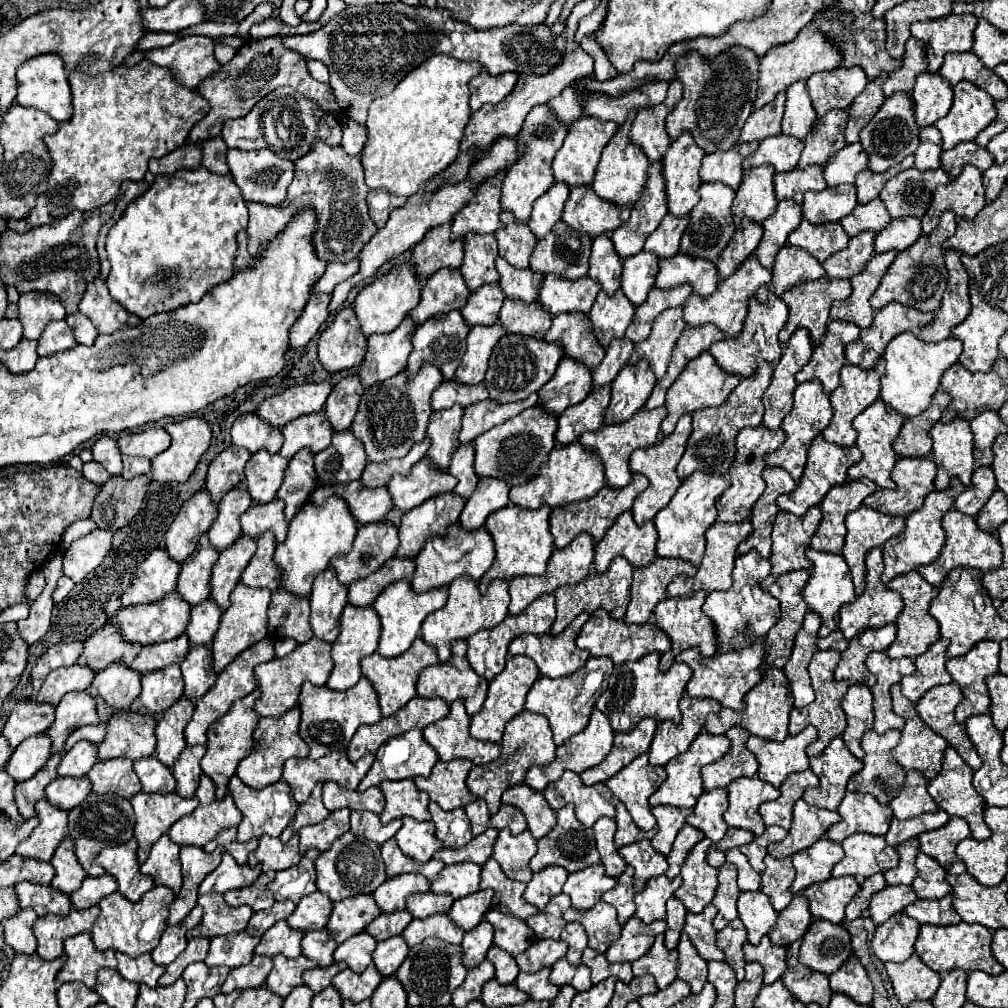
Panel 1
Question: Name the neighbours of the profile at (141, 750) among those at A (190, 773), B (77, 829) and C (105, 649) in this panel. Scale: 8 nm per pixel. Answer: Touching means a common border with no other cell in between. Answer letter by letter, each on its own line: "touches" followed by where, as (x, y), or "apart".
A: apart
B: apart
C: apart

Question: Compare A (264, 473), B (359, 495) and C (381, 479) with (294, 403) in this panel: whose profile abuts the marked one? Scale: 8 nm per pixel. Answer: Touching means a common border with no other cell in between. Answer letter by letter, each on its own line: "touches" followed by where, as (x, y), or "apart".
A: apart
B: apart
C: apart

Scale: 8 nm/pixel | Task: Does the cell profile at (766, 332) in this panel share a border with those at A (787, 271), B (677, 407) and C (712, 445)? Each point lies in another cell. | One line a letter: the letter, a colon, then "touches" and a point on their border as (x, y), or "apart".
A: touches (768, 301)
B: touches (720, 367)
C: touches (756, 370)

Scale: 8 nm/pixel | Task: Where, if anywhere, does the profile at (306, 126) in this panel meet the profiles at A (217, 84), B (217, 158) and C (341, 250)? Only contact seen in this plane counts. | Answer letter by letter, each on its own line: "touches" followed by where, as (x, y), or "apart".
A: touches (272, 91)
B: touches (224, 141)
C: touches (312, 147)

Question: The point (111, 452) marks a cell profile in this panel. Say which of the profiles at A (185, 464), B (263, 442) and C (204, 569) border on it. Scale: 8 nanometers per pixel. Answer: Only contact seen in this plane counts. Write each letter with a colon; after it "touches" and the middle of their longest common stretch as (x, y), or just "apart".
A: apart
B: apart
C: apart

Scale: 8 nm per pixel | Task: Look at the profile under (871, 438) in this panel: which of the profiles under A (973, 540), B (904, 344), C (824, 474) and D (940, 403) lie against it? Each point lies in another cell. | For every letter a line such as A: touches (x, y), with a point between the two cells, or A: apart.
A: apart
B: touches (890, 410)
C: touches (854, 463)
D: touches (897, 437)

